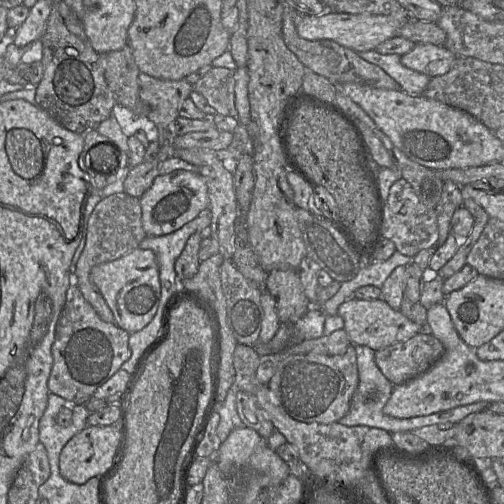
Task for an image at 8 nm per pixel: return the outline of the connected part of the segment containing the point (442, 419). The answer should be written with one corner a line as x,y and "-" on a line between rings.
355,345
357,368
359,373
358,387
351,399
349,412
338,422
345,426
368,426
371,428
379,428
390,433
406,432
440,423
459,423
469,414
487,410
491,405
488,402
476,402
464,406
458,406
453,409
434,413
427,416
419,416
413,418
393,418
383,413
383,408
389,400
394,385
382,374
375,362
375,351
368,346

